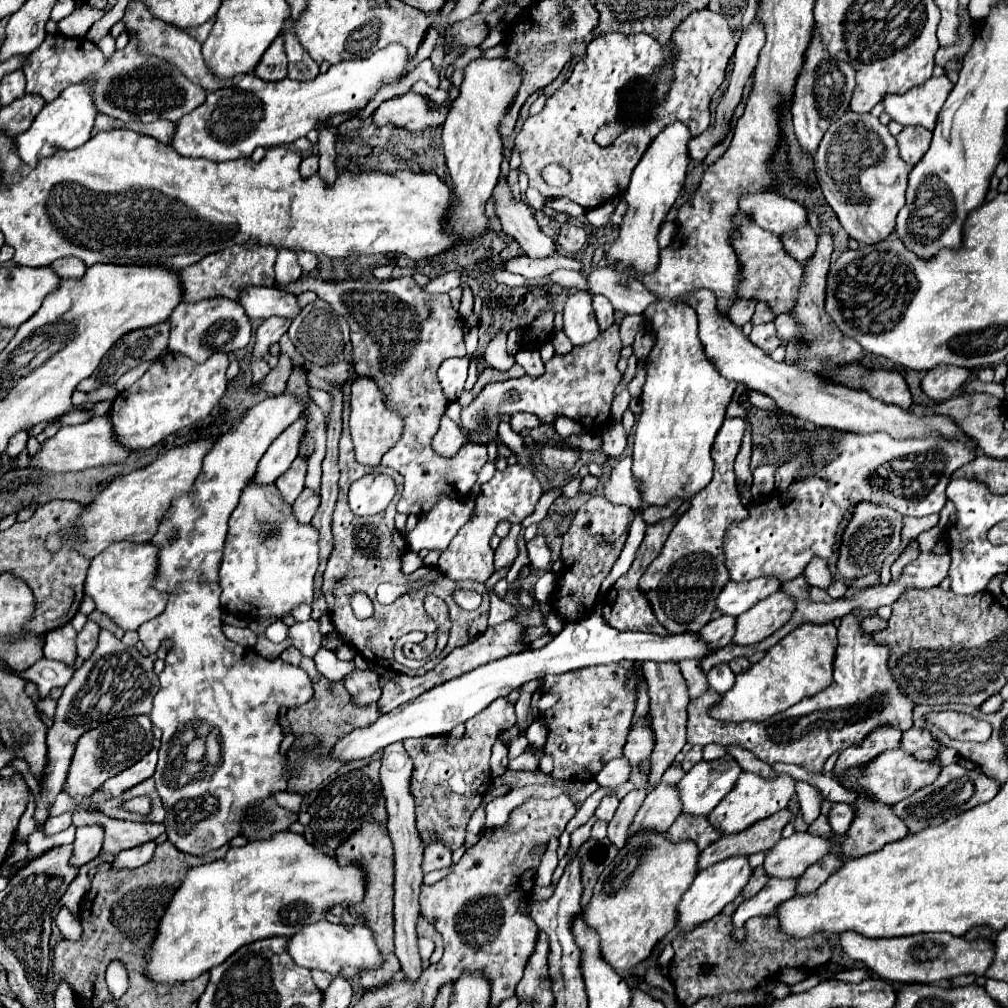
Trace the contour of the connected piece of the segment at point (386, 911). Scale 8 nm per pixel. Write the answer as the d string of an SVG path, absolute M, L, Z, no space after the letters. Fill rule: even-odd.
M363 825L363 829L347 839L345 845L339 847L337 851L339 865L359 865L367 877L365 883L365 895L359 903L353 903L349 907L351 917L363 919L365 925L373 931L377 949L383 957L383 963L379 969L373 971L363 971L359 975L359 985L361 989L371 989L379 985L389 985L391 977L401 969L399 959L395 957L395 947L393 947L393 873L395 873L395 863L393 863L393 849L391 849L391 839L387 837L387 829L381 825Z

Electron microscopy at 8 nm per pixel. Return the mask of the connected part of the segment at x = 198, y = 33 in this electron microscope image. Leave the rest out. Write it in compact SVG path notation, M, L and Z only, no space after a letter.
M215 17L211 19L211 21L207 21L203 27L195 27L195 29L187 29L185 33L189 33L191 37L195 37L199 43L203 43L203 39L207 39L207 35L209 35L209 31L211 31L211 27L213 27L213 23L215 23Z

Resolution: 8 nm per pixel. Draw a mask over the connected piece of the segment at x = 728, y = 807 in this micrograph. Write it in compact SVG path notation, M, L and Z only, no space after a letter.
M741 773L735 787L727 793L727 797L723 797L723 801L709 813L709 825L715 827L717 831L721 831L721 835L733 835L733 833L741 833L747 827L751 827L753 823L771 817L773 813L781 811L787 807L789 799L795 793L795 779L781 773L777 779L773 781L765 781L761 775L755 773Z

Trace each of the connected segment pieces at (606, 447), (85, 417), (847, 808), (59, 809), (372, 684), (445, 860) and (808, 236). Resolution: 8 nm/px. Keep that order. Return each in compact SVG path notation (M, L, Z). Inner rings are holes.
M615 423L607 429L607 433L601 435L603 439L603 453L607 457L619 457L627 445L627 433L621 423Z
M71 411L71 413L63 415L63 417L57 421L57 425L77 425L77 423L89 421L91 417L93 417L93 413L89 413L89 411Z
M835 803L831 807L831 811L827 813L827 819L829 819L829 825L833 829L833 835L845 835L845 829L851 825L853 815L855 815L855 811L851 809L851 805ZM831 817L833 817L833 821L831 821Z
M59 793L59 797L57 797L57 801L55 801L55 805L51 807L51 815L55 817L55 815L59 815L59 813L63 813L63 811L67 811L67 809L71 809L71 805L75 805L73 803L73 799L71 797L67 797L67 793Z
M357 670L345 677L345 687L353 695L357 705L377 703L377 697L381 693L379 687L379 675L372 670Z
M431 845L431 849L425 849L425 859L423 859L423 873L435 871L435 869L443 869L451 865L451 853L447 853L447 849L439 847L439 845Z
M807 223L797 231L791 233L783 233L781 235L781 243L785 247L785 251L799 263L805 263L807 259L811 259L811 255L815 253L815 245L817 245L817 235L813 231L813 227Z

